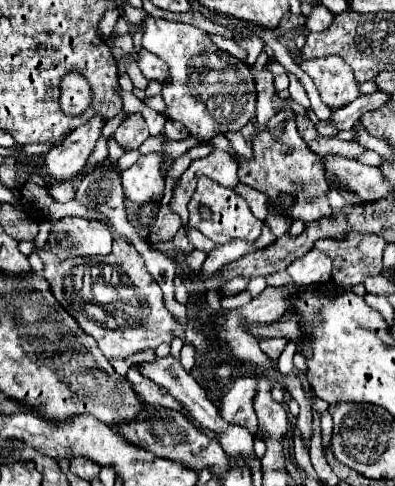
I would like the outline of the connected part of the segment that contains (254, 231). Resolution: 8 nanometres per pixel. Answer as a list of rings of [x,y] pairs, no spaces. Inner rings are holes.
[[[200,177],[198,179],[198,187],[188,203],[188,211],[190,211],[190,221],[188,225],[192,229],[198,229],[202,231],[208,239],[212,239],[216,245],[222,245],[222,243],[228,243],[232,239],[248,239],[248,241],[254,241],[260,237],[262,233],[262,221],[256,219],[246,203],[246,199],[242,199],[234,189],[228,189],[208,177]],[[200,207],[208,207],[212,211],[210,219],[202,219],[200,217]]]

